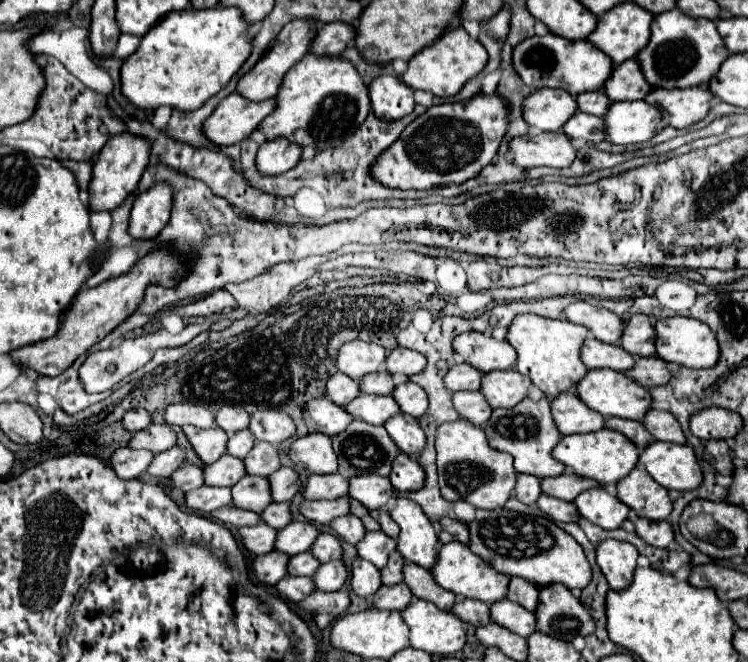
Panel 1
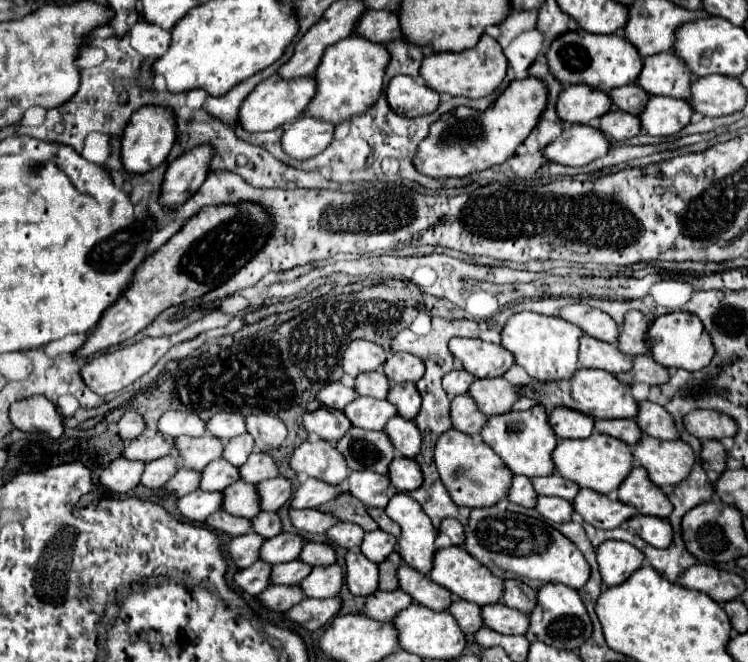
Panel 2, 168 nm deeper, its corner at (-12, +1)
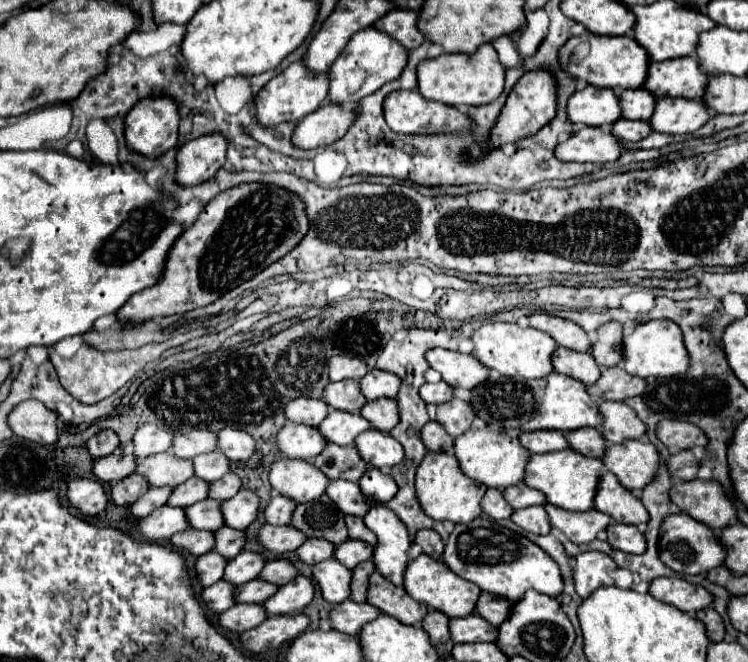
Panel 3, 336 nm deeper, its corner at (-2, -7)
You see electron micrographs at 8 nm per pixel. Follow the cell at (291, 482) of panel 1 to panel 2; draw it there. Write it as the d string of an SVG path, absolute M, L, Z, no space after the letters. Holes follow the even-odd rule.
M276 476L276 478L256 484L256 492L260 496L260 510L262 512L276 512L278 508L282 508L290 500L292 486L286 478Z

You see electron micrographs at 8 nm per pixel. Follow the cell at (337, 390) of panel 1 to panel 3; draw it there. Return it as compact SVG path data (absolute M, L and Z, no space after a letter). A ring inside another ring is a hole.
M296 398L288 402L286 406L286 416L290 422L300 422L308 426L318 426L330 412L330 406L324 400L314 400L314 398Z

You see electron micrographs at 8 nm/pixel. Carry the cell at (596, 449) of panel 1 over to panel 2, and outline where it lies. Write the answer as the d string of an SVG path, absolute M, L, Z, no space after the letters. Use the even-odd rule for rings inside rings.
M594 432L582 440L560 440L552 452L552 462L562 478L576 482L580 488L590 488L598 494L610 496L632 470L632 448L612 436Z

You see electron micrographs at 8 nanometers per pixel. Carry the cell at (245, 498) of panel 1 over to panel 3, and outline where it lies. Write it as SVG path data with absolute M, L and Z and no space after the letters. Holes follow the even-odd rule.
M206 498L198 504L192 504L186 508L186 516L192 528L198 530L212 530L216 532L218 528L224 526L224 516L222 516L222 500L212 500Z

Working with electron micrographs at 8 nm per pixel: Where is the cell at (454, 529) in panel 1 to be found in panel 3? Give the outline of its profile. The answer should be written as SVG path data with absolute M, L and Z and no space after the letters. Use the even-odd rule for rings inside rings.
M422 530L422 532L418 532L418 536L416 536L414 542L422 546L424 554L428 554L432 558L442 558L444 544L442 544L442 538L440 538L438 532L434 532L434 530Z

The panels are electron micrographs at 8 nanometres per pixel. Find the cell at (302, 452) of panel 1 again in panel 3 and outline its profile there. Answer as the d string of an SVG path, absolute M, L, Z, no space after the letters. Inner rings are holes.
M282 458L270 468L270 484L284 496L290 496L298 504L318 500L326 492L328 478L308 460Z

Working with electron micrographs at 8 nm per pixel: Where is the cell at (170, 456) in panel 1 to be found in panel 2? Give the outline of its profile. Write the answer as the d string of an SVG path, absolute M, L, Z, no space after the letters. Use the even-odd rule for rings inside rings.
M164 456L158 460L146 462L140 484L146 488L162 488L176 474L176 470L178 470L178 466L172 456Z

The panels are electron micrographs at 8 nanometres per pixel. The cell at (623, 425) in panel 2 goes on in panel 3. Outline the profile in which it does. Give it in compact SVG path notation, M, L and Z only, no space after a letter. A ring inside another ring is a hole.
M578 428L578 432L568 432L568 444L584 456L602 458L606 452L606 438L598 428Z

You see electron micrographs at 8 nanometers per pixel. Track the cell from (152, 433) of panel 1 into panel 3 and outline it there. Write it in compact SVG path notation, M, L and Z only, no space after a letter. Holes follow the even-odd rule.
M124 448L120 454L110 454L110 456L98 458L92 472L102 482L118 482L124 476L130 476L132 472L136 472L136 466L138 466L138 462L136 462L132 448Z

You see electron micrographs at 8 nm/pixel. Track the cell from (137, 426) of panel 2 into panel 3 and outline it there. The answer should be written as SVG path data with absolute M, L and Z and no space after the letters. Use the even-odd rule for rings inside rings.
M102 430L96 436L92 436L86 442L86 446L94 458L102 458L106 454L112 454L120 446L120 438L114 430Z

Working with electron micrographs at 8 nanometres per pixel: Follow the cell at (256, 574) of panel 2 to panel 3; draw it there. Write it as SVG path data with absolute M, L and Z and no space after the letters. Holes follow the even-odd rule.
M220 580L218 584L204 588L202 598L212 610L226 612L228 608L232 608L236 604L236 586L228 580Z

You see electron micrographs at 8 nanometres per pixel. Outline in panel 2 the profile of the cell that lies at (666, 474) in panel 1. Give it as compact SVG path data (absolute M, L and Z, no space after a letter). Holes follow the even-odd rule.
M652 436L640 438L640 444L632 450L632 456L658 488L676 486L690 474L694 464L692 448L686 442L656 440Z

